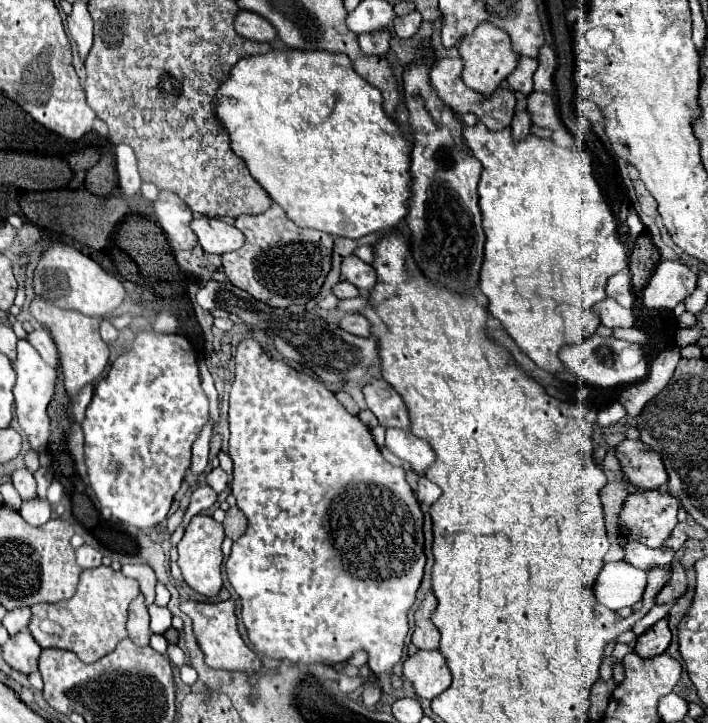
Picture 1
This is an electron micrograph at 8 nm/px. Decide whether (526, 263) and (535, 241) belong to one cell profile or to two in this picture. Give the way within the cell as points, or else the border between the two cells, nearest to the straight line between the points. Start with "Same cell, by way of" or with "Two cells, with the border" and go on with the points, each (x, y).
Same cell, by way of (540, 256)

